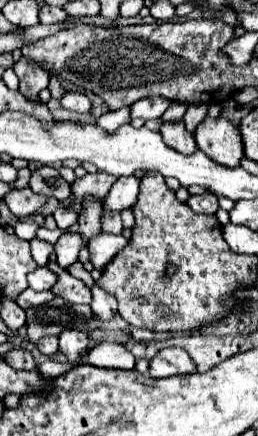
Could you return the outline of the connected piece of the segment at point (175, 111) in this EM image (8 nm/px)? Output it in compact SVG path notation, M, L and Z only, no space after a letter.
M172 103L168 109L166 109L166 113L162 115L162 121L164 123L168 123L168 121L178 121L178 119L182 119L184 117L184 113L186 113L186 105L180 105L180 103Z

